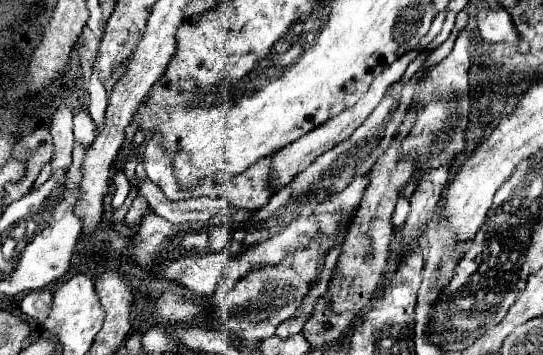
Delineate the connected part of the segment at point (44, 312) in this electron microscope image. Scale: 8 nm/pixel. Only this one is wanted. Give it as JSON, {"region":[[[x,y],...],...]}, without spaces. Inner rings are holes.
{"region":[[[36,290],[36,292],[30,292],[22,298],[20,302],[20,310],[38,320],[38,322],[44,322],[48,318],[48,312],[52,308],[52,292],[50,290]]]}

